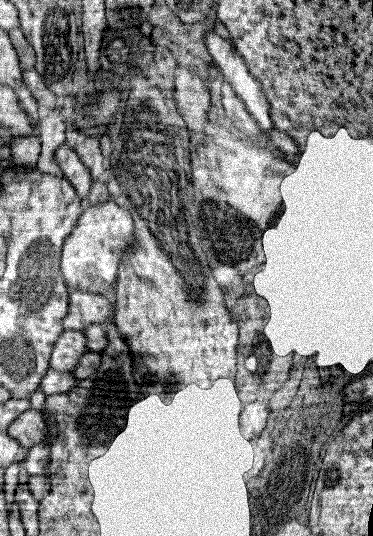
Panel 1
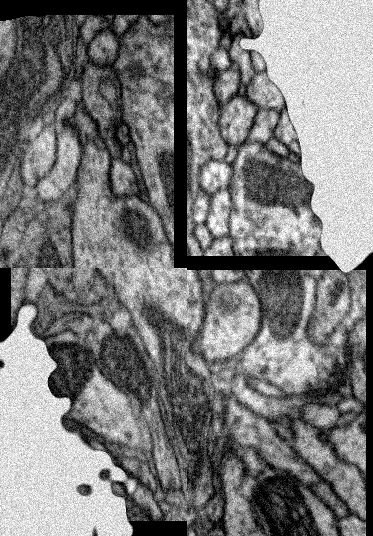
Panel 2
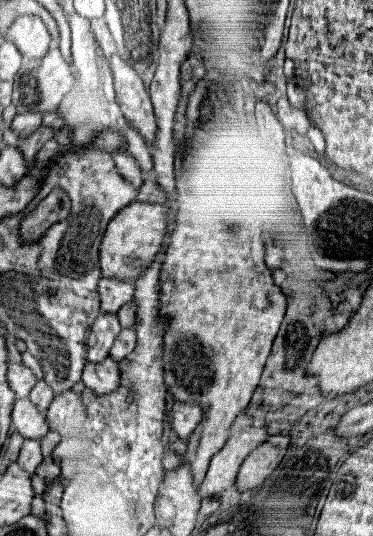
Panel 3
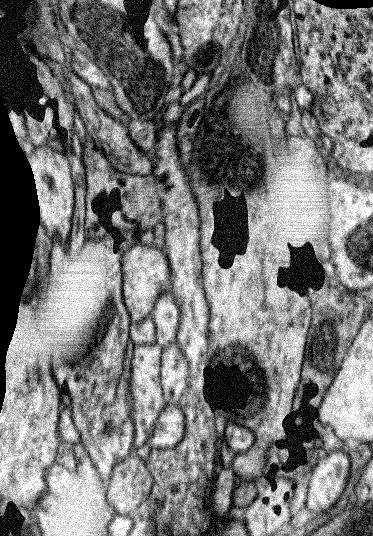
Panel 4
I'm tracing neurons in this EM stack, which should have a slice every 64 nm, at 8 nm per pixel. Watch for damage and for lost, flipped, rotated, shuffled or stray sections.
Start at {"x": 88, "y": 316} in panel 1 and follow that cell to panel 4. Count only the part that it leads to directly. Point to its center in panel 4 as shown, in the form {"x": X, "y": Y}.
{"x": 139, "y": 333}

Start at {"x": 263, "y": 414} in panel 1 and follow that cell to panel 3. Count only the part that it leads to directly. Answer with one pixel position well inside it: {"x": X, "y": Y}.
{"x": 224, "y": 466}

